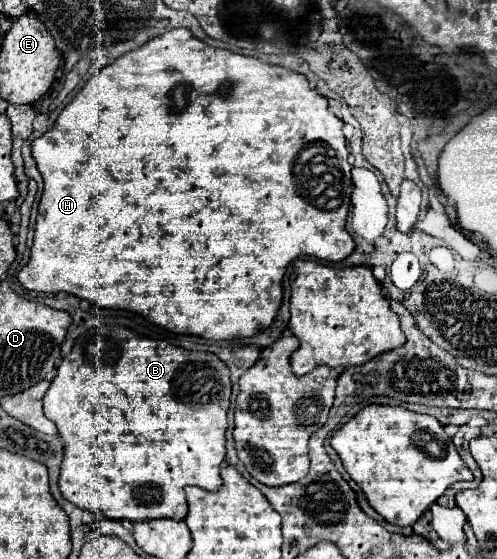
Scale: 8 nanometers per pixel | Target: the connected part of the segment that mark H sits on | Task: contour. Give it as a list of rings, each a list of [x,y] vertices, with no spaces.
[[[172,29],[154,37],[92,77],[72,103],[64,107],[54,127],[32,141],[32,157],[44,177],[44,193],[38,207],[32,255],[28,265],[20,271],[18,281],[30,291],[70,293],[99,308],[138,313],[150,323],[178,335],[198,335],[216,341],[252,337],[268,329],[278,315],[284,297],[282,279],[294,259],[316,257],[340,263],[352,255],[356,247],[352,235],[346,231],[352,167],[348,163],[348,145],[342,135],[342,125],[344,123],[328,111],[328,99],[320,97],[300,73],[228,49],[214,49],[192,37],[188,29]]]

